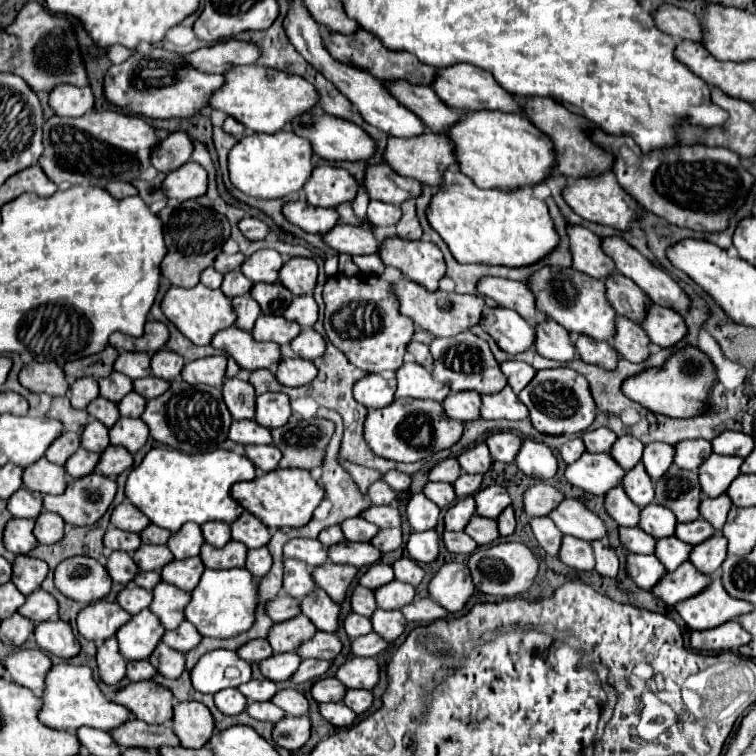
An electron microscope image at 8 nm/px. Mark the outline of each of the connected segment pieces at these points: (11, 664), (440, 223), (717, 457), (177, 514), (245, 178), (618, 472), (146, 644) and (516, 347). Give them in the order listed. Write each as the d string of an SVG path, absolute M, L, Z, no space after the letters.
M16 648L16 652L10 652L2 658L2 666L16 684L30 688L34 694L40 694L44 688L44 676L52 662L42 650Z
M450 168L442 176L442 184L432 194L426 208L430 226L448 244L452 256L462 264L500 264L528 266L544 258L558 244L558 234L548 214L548 206L534 198L532 188L522 190L482 190L460 170Z
M710 454L706 462L698 468L698 480L702 486L702 492L710 498L716 498L726 492L730 482L740 474L742 458L738 456L722 456L722 454Z
M168 448L150 450L140 466L130 470L126 480L126 498L144 512L152 524L176 532L184 522L204 524L210 520L234 522L242 506L230 498L230 486L256 476L254 464L230 450L212 450L204 454L186 454Z
M284 128L284 130L278 130L274 134L250 134L250 136L244 136L242 140L238 140L230 154L228 154L228 172L230 172L230 182L242 190L244 194L248 196L254 196L254 198L284 198L286 194L290 192L298 192L304 182L308 180L310 172L312 172L312 146L306 138L300 138L296 136L290 128Z
M584 452L578 462L566 466L564 476L572 486L578 486L588 494L602 496L610 488L622 484L624 470L614 458L610 458L610 454Z
M142 610L126 622L116 634L120 654L126 660L144 660L152 654L156 644L160 642L164 628L160 626L158 618L150 610Z
M500 306L486 308L482 312L480 326L496 340L502 350L510 354L524 352L534 344L534 328L520 314L514 314L514 310Z

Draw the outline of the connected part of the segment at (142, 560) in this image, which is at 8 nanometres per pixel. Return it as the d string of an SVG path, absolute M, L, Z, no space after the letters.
M146 544L134 550L132 558L140 570L162 570L168 562L174 560L166 546L146 546Z

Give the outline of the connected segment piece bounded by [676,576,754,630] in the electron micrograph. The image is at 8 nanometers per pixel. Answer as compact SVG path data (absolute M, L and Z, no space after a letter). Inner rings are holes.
M714 576L710 586L706 586L702 594L686 598L686 602L678 602L676 610L692 630L706 630L720 626L728 620L736 620L738 616L752 612L754 606L750 602L732 598L724 590L720 578Z

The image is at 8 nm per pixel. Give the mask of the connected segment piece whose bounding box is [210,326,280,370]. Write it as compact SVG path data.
M236 326L220 330L212 338L210 346L230 354L238 362L238 366L244 368L244 370L272 368L272 366L276 366L280 362L278 344L256 342L250 332L240 330Z

